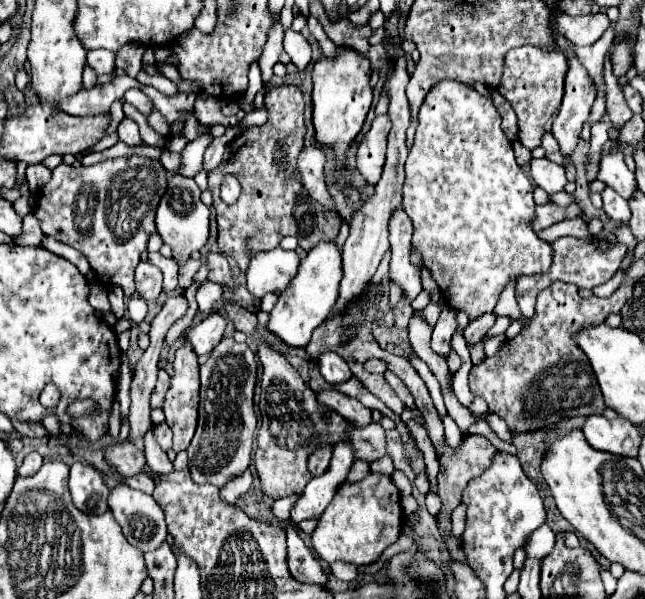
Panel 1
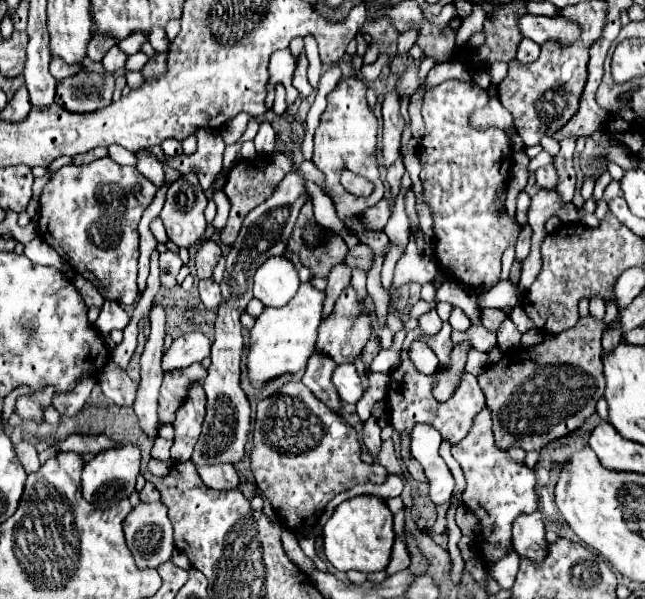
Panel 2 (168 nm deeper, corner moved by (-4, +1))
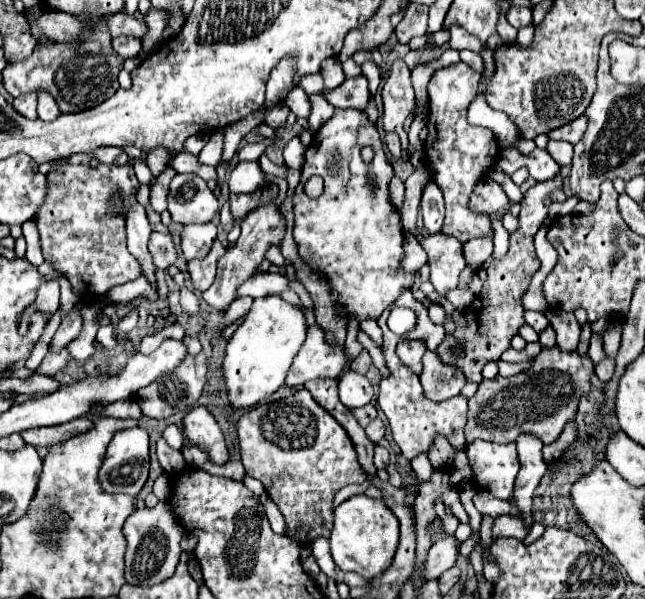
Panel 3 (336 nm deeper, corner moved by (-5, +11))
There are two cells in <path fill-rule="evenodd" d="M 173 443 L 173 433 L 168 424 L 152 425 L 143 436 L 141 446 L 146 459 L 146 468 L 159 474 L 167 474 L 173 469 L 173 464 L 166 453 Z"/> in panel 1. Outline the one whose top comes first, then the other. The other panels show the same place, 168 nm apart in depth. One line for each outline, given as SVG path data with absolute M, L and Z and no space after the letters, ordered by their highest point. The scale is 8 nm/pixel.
M163 423L160 425L152 425L152 427L160 448L162 448L163 452L168 452L173 443L173 433L171 432L170 426Z
M153 427L147 429L146 435L143 436L141 446L146 459L146 468L159 474L167 474L173 469L173 464L166 455L167 452L163 452L156 440Z

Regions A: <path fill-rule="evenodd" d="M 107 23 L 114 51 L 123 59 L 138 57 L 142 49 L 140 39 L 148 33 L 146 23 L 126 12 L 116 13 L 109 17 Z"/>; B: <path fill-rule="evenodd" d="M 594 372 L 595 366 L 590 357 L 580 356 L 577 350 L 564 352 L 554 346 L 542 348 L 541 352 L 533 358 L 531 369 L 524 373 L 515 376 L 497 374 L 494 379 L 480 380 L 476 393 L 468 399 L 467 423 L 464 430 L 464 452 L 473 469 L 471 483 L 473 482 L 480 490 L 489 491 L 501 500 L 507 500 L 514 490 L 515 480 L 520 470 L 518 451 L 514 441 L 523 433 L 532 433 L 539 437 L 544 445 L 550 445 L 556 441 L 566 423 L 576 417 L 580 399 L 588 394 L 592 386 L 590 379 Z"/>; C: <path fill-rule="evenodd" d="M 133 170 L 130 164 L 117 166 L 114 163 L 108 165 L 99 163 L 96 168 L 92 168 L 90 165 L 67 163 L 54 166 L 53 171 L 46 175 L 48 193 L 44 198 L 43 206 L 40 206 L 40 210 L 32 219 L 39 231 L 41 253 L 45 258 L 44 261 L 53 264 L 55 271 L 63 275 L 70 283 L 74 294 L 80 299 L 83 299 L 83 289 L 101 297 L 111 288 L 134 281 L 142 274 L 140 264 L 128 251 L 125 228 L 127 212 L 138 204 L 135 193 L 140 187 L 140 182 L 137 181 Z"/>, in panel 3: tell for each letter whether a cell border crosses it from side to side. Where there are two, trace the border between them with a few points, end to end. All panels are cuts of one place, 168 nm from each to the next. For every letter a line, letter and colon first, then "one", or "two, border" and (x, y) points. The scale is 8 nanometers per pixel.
A: two, border (112, 38), (119, 35), (132, 35), (139, 40)
B: two, border (513, 442), (497, 443), (475, 439), (465, 445)
C: one

